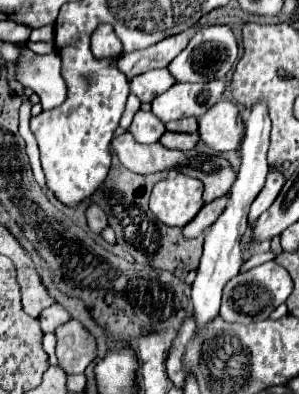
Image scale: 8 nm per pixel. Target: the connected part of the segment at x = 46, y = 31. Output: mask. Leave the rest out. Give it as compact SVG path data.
M46 25L37 29L33 29L29 40L32 42L47 42L54 39L54 26Z

